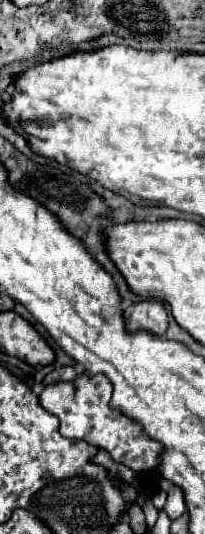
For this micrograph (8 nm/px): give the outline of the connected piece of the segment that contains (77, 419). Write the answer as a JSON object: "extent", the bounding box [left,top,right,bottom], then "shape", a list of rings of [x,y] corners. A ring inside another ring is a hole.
{"extent":[40,375,164,491],"shape":[[[78,375],[74,381],[68,383],[54,383],[44,387],[40,393],[40,403],[46,411],[56,415],[60,419],[60,433],[68,439],[82,439],[98,449],[106,449],[110,457],[116,463],[126,465],[132,469],[140,479],[144,479],[146,487],[154,491],[154,475],[158,475],[158,465],[160,465],[160,453],[164,445],[154,441],[152,437],[146,435],[142,425],[118,409],[110,407],[110,397],[112,397],[112,383],[108,381],[106,375]]]}

